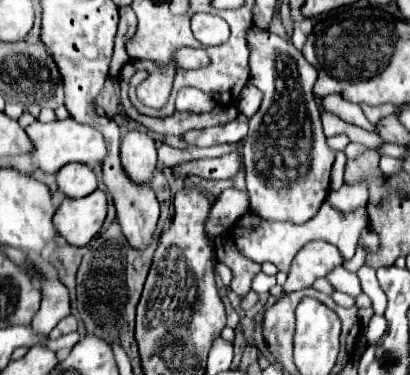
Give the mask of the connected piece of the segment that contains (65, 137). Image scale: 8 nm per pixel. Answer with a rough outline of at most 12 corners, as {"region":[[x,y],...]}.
{"region":[[73,118],[25,128],[29,156],[47,174],[97,166],[101,132]]}

